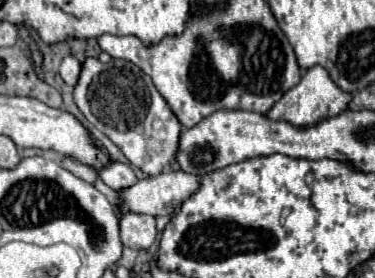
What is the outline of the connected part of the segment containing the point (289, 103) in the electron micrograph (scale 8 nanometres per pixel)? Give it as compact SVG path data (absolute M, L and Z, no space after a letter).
M313 66L307 70L307 74L301 78L301 82L297 86L293 86L269 112L267 118L283 118L295 126L313 126L315 122L327 118L327 116L335 116L339 112L343 112L349 102L351 102L353 94L339 90L339 86L335 86L335 82L331 82L331 76L327 74L327 70L323 70L323 66Z

